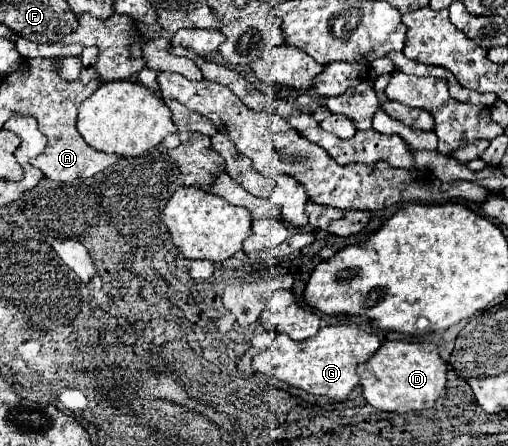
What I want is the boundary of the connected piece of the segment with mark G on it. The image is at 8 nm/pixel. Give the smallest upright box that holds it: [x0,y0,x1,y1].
[252,325,378,401]

